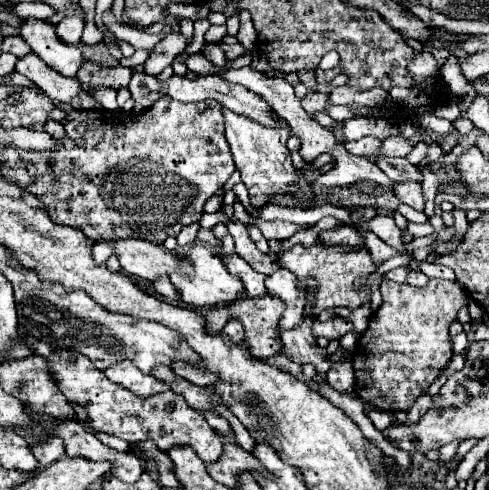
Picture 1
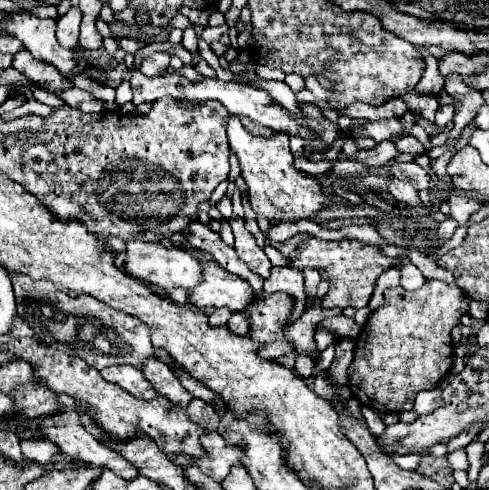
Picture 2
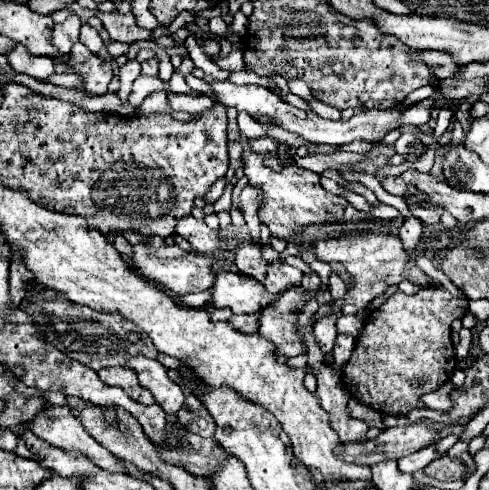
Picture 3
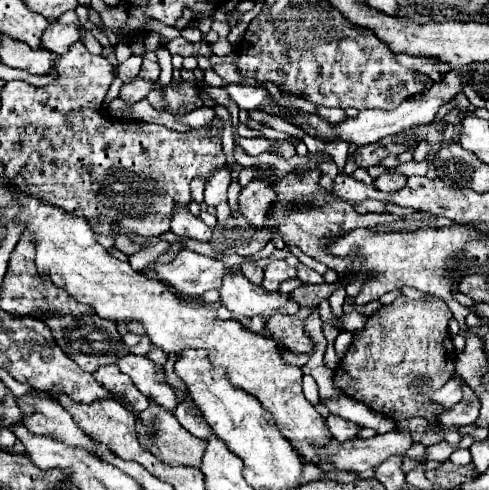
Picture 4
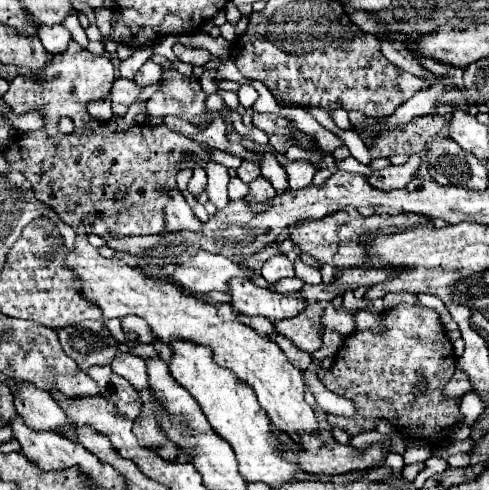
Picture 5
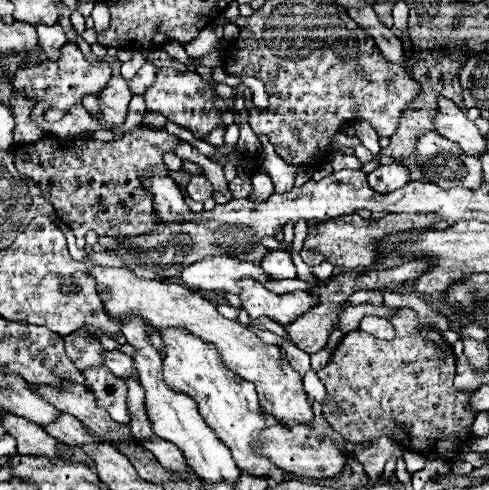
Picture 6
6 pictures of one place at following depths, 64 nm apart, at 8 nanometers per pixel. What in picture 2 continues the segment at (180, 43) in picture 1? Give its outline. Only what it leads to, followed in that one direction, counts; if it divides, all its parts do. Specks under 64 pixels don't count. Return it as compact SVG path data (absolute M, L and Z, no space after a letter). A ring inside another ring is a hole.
M156 52L156 54L148 56L148 58L144 58L144 62L140 64L140 72L146 74L146 76L156 76L164 68L168 68L168 64L170 64L170 54Z

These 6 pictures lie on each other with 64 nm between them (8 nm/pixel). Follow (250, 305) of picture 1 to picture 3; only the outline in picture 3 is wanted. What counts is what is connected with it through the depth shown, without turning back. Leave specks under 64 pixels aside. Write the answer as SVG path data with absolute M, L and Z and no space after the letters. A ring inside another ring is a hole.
M292 288L278 294L278 302L260 312L258 334L272 340L278 356L298 356L308 348L298 332L298 314L308 302L304 288Z

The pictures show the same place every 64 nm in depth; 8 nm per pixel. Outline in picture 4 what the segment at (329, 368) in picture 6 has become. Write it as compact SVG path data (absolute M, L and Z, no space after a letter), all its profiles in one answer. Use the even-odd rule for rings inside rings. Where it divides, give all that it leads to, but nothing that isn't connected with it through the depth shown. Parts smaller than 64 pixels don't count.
M398 296L394 304L382 306L374 312L364 330L356 332L352 338L352 346L340 360L340 366L334 374L334 386L358 400L364 402L372 412L384 414L392 420L408 420L414 416L426 418L430 424L438 424L436 418L444 412L442 406L432 402L432 394L442 388L454 376L454 362L456 362L456 348L448 334L448 320L452 312L442 300L410 300L406 296Z

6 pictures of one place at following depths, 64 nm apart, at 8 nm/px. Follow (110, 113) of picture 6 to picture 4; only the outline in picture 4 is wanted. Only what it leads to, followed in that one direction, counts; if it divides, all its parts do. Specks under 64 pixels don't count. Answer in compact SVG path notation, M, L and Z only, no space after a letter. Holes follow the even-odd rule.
M136 78L136 80L130 80L130 82L122 84L118 98L124 100L128 106L132 106L132 104L136 104L138 100L146 98L150 90L152 90L152 82L142 80L142 78Z

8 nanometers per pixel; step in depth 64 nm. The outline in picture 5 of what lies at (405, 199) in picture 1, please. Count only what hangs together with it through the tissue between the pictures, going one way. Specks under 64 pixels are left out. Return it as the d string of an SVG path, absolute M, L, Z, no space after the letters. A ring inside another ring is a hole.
M413 154L409 157L408 162L402 164L402 166L388 166L384 170L376 170L370 174L368 182L376 188L376 190L396 190L396 188L404 188L412 178L414 178L414 172L419 167L421 162L418 154Z

